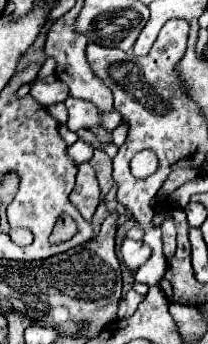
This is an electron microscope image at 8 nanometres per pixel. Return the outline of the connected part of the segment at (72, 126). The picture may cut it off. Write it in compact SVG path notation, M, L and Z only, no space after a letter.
M69 96L65 100L65 106L69 110L69 120L67 120L69 130L77 132L79 128L93 128L99 124L99 112L91 102Z

